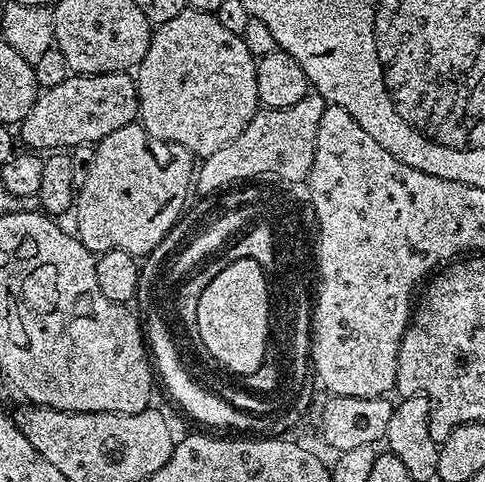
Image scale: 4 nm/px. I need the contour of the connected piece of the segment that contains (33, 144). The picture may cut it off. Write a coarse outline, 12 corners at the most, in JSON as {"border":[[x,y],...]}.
{"border":[[129,72],[68,75],[16,133],[69,151],[138,120]]}

